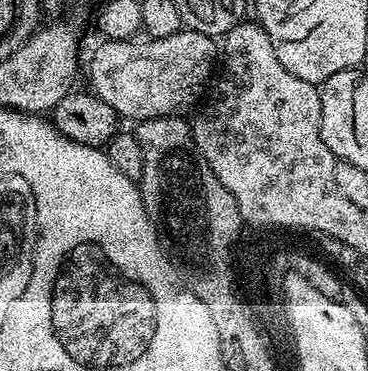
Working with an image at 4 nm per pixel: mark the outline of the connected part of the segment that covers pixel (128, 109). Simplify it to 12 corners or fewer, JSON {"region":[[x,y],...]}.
{"region":[[213,36],[112,41],[95,94],[121,120],[191,112],[218,63]]}

